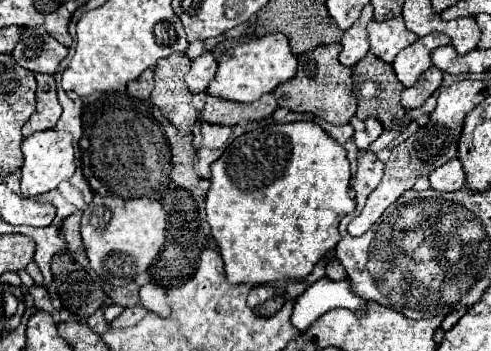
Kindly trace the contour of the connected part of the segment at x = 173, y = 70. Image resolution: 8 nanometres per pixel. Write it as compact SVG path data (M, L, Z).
M174 54L160 60L154 68L154 90L150 98L164 118L168 118L180 132L190 130L198 120L198 112L192 106L192 94L184 82L188 70L190 58L186 54Z

